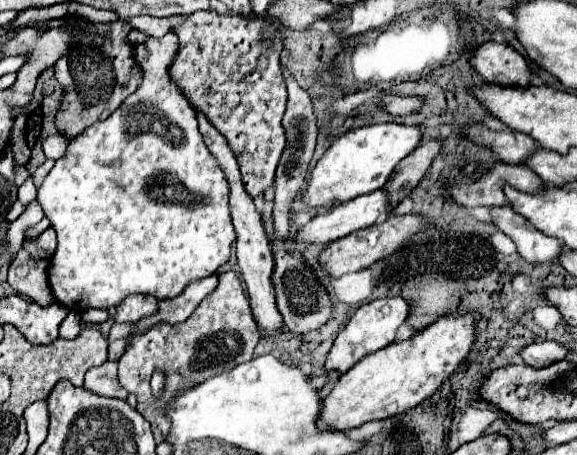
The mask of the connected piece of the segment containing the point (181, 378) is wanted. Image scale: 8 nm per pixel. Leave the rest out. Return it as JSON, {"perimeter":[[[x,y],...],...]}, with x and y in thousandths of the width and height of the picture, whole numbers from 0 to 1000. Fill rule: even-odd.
{"perimeter":[[[388,598],[378,615],[378,633],[343,668],[343,677],[322,708],[302,716],[277,712],[260,721],[253,734],[229,738],[218,778],[205,796],[208,844],[222,862],[236,866],[236,901],[256,927],[274,932],[281,954],[288,954],[288,945],[295,941],[288,910],[281,910],[281,901],[288,897],[288,875],[302,875],[302,866],[322,857],[322,848],[336,848],[343,840],[354,840],[354,831],[437,791],[437,774],[451,747],[451,725],[444,721],[430,651],[409,598]],[[267,809],[288,813],[288,866],[281,870],[281,879],[267,879],[260,857],[260,826]]]}

